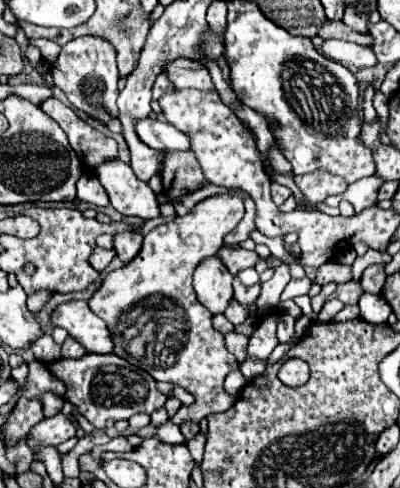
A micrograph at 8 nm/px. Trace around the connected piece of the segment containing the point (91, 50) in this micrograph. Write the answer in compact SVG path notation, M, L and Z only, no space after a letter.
M83 36L75 38L69 44L61 48L61 54L57 58L57 64L51 68L55 86L59 86L69 102L83 110L89 116L99 118L101 122L109 122L117 118L117 82L119 82L119 72L117 72L117 62L115 62L115 50L113 46L95 36Z

